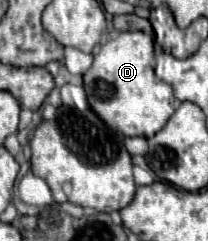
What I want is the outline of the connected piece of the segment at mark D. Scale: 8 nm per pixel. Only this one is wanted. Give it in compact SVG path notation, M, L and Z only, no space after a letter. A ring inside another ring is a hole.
M106 18L106 30L102 32L99 44L92 52L94 64L84 74L84 90L88 94L90 108L116 132L124 136L150 138L168 122L168 118L182 106L182 102L174 96L170 84L156 78L158 62L154 35L150 38L150 34L145 32L133 32L140 30L116 30L110 24L112 21Z

